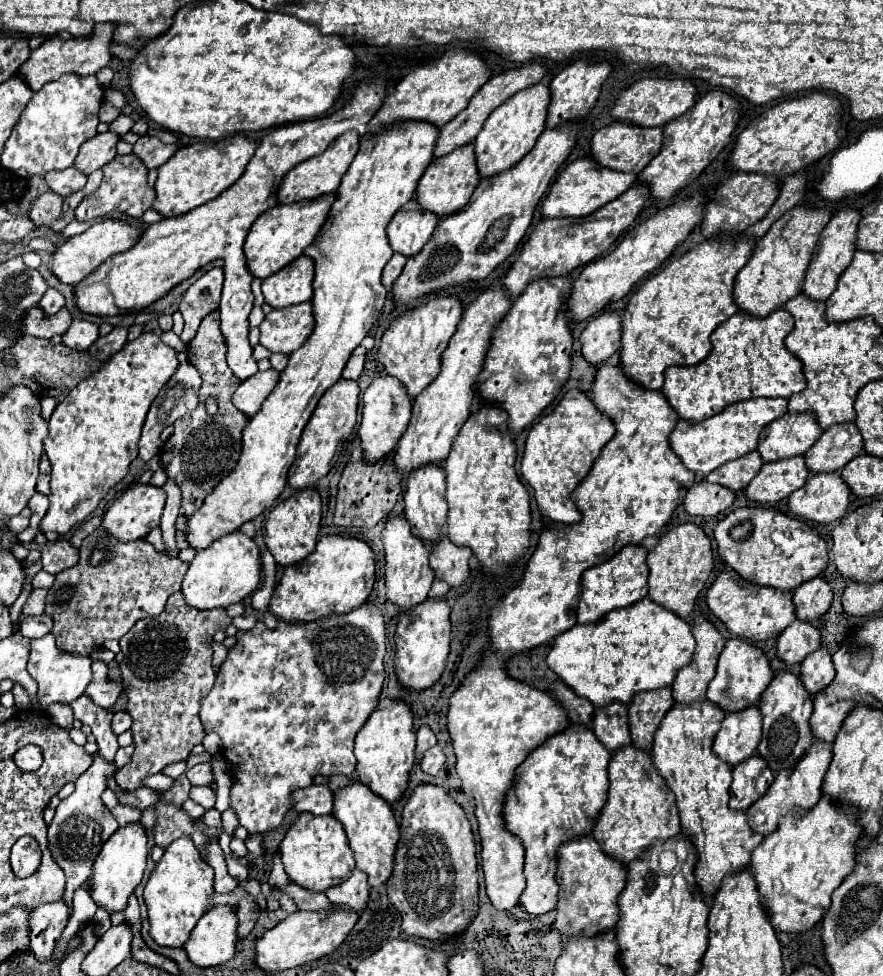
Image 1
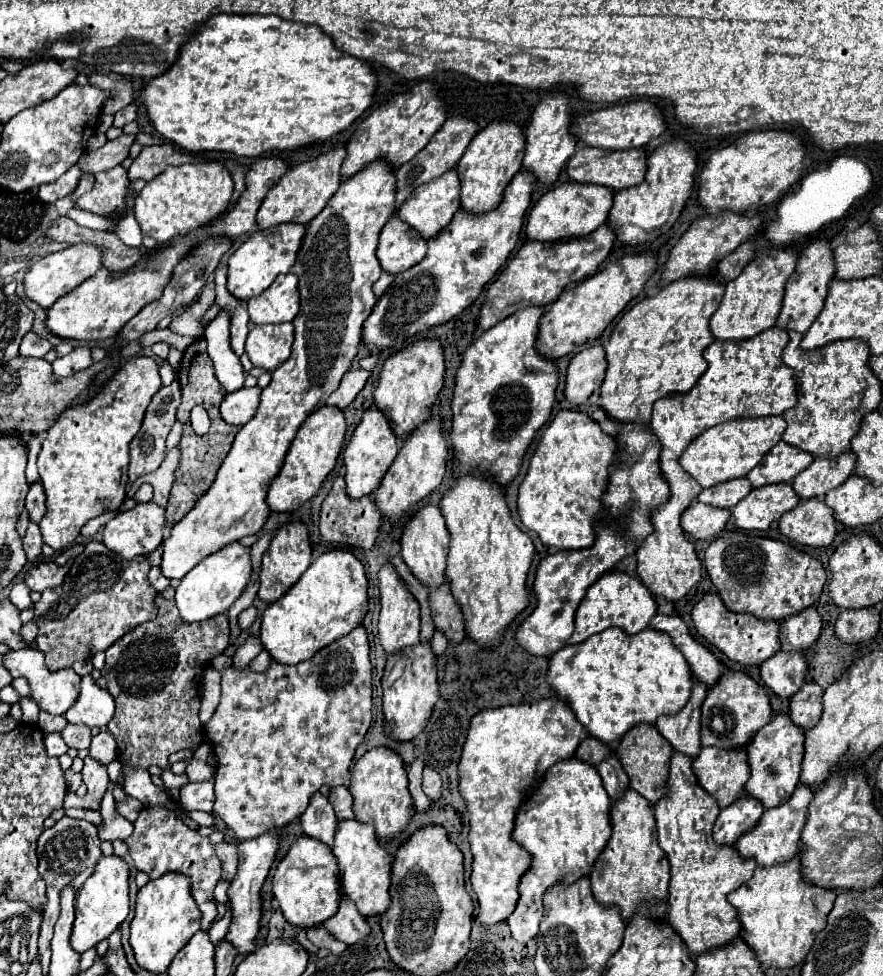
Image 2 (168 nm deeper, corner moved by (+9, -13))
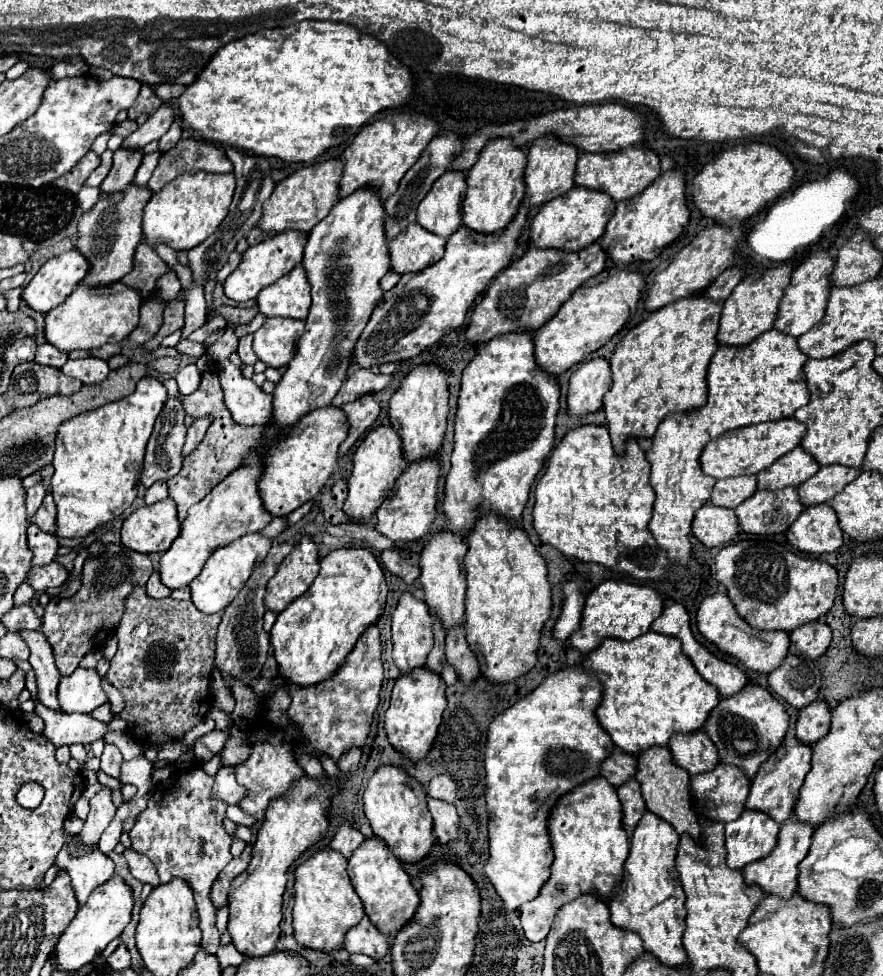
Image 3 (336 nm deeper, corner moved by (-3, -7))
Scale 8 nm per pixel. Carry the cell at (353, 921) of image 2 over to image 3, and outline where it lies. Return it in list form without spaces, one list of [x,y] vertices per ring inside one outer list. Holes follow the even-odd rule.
[[[364,916],[354,928],[350,928],[344,936],[344,948],[348,952],[360,952],[368,954],[374,960],[384,958],[388,952],[388,938],[384,932],[380,932],[368,916]]]

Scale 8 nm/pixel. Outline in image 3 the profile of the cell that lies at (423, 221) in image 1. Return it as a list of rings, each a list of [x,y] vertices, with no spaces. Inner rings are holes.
[[[418,222],[410,224],[396,238],[390,240],[390,264],[392,272],[420,272],[426,266],[438,262],[444,254],[446,240],[428,232]]]

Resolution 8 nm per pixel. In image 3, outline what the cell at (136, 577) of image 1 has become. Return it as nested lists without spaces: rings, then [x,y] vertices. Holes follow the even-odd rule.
[[[108,544],[100,556],[92,556],[84,562],[82,586],[74,596],[52,596],[52,600],[46,604],[42,632],[54,648],[56,666],[62,676],[70,676],[78,668],[84,654],[104,646],[108,636],[112,636],[118,628],[126,612],[126,598],[134,586],[146,586],[150,574],[154,572],[148,554],[128,550],[130,548],[122,544]]]

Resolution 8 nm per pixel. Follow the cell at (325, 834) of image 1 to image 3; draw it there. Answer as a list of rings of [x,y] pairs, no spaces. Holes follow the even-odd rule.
[[[324,848],[314,852],[306,862],[294,870],[294,936],[302,946],[314,950],[334,950],[342,948],[344,932],[356,926],[362,916],[362,902],[354,892],[354,886],[346,872],[346,858],[332,850]]]

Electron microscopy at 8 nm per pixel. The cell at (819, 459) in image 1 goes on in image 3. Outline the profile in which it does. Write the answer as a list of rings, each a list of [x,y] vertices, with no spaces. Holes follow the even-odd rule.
[[[828,464],[822,466],[812,478],[798,486],[800,502],[804,506],[814,506],[832,500],[846,484],[856,480],[862,470],[842,466],[842,464]]]

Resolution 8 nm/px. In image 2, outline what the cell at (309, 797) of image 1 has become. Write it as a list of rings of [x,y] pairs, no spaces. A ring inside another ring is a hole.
[[[316,792],[310,798],[310,806],[300,816],[300,824],[302,824],[302,830],[304,830],[306,836],[316,838],[316,840],[320,840],[320,842],[324,842],[326,846],[332,848],[338,822],[336,822],[336,816],[334,816],[334,808],[332,808],[332,804],[328,802],[326,796]]]

